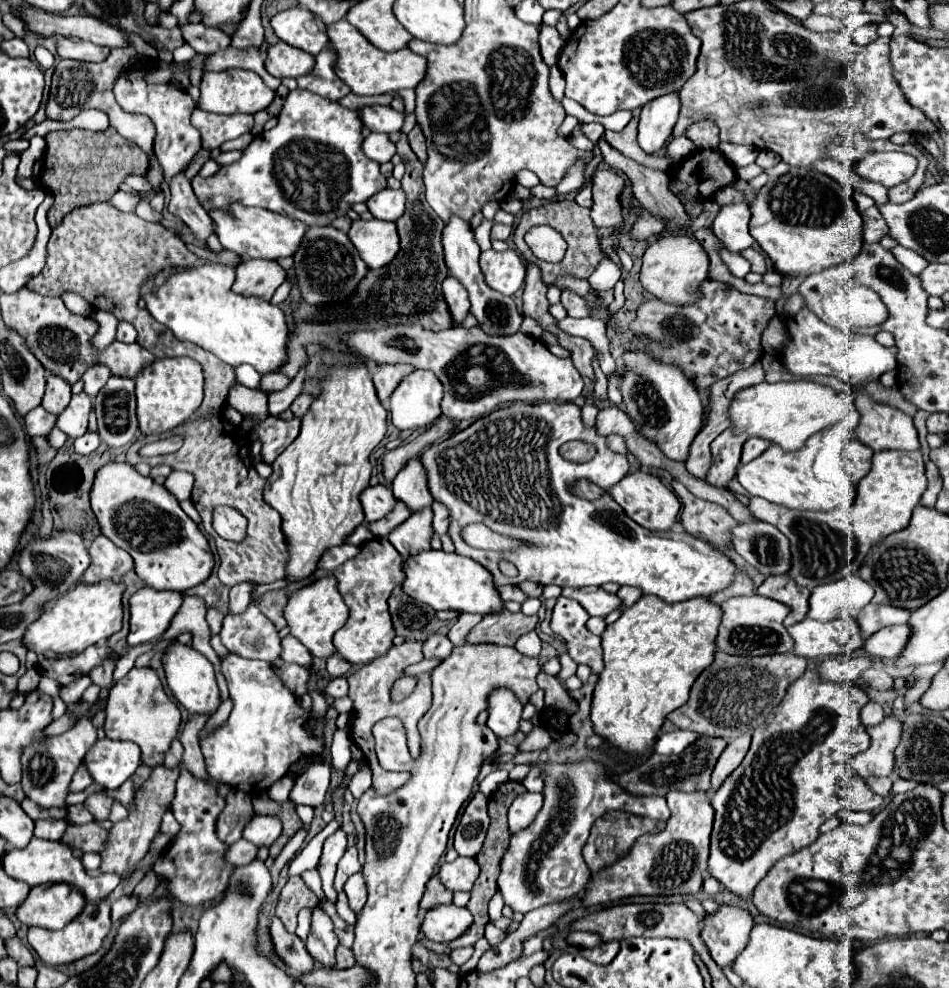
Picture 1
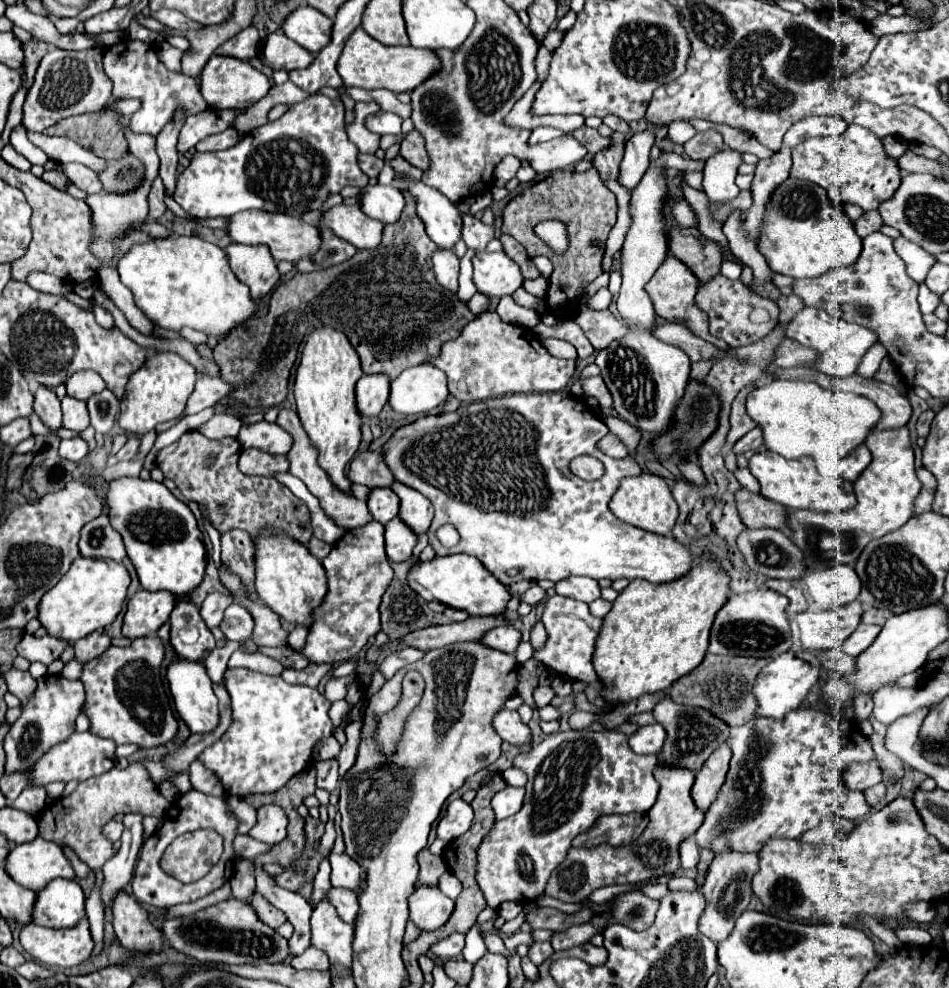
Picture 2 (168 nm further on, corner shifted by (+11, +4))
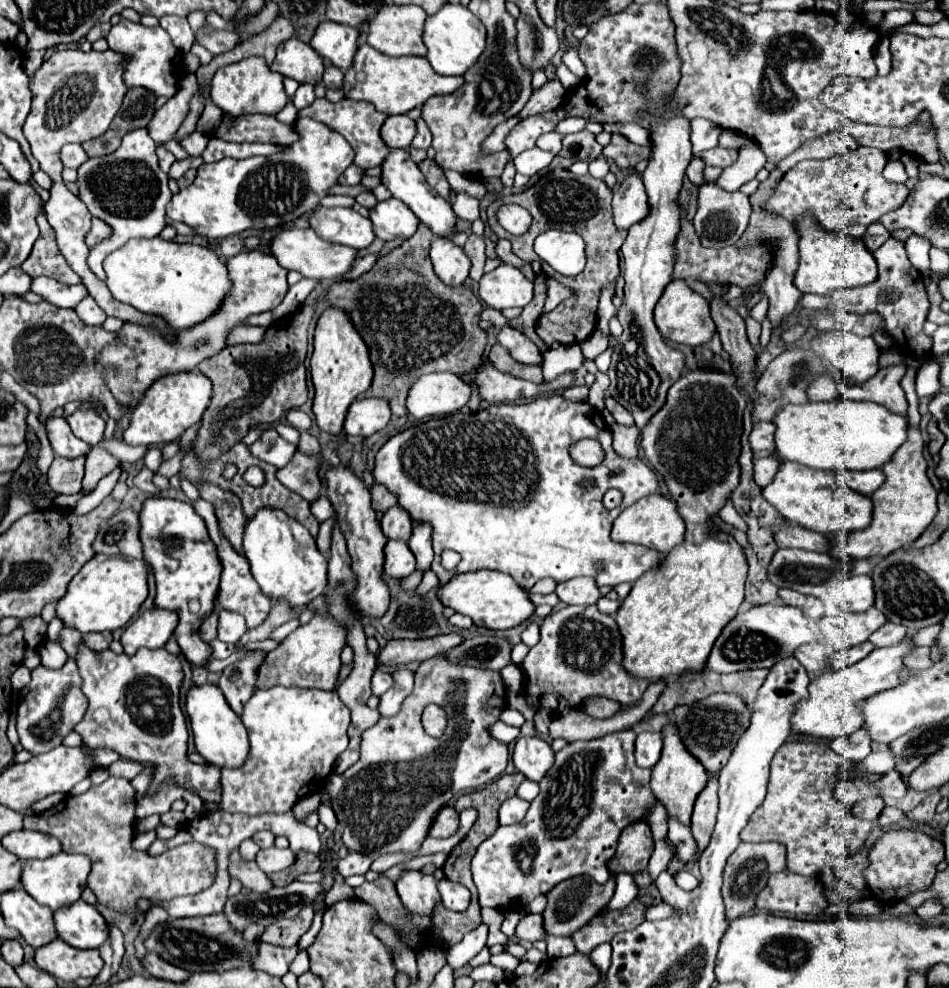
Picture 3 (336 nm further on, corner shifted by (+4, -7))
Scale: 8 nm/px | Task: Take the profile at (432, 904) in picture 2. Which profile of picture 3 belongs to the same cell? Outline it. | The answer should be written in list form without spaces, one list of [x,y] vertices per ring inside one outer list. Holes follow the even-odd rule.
[[[407,870],[395,882],[401,902],[419,914],[433,914],[433,906],[441,900],[437,892],[437,882],[431,874],[423,874],[421,870]]]

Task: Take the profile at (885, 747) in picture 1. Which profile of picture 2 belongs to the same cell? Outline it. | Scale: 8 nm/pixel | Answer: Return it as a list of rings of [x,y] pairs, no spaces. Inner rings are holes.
[[[872,759],[872,761],[866,761],[866,763],[850,763],[848,769],[844,771],[842,779],[844,779],[848,789],[864,791],[866,787],[872,787],[872,785],[880,783],[882,773],[880,773],[878,763]]]

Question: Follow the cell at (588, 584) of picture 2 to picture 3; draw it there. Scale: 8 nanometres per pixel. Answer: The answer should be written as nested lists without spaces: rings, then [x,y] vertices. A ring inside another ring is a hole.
[[[571,578],[557,584],[557,596],[565,604],[595,604],[599,600],[599,588],[593,578]]]

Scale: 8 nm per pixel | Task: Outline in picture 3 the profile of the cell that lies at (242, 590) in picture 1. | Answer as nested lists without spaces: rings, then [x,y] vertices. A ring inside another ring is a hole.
[[[213,612],[207,620],[203,620],[203,624],[199,626],[199,636],[201,636],[201,640],[203,642],[213,642],[217,636],[215,636],[215,632],[217,632],[217,612]]]

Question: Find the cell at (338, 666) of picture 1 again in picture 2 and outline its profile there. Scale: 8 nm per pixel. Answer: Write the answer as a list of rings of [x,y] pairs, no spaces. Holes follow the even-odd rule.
[[[260,647],[260,653],[268,655],[268,657],[272,657],[272,659],[278,659],[286,669],[296,669],[296,671],[300,671],[300,669],[304,669],[304,667],[310,665],[309,659],[307,660],[301,654],[298,655],[298,653],[296,653],[294,649],[290,649],[290,647],[274,647],[274,649],[270,649],[270,647]]]

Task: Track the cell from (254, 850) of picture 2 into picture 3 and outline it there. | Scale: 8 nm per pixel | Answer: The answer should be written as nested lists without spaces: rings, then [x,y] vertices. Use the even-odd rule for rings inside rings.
[[[269,848],[257,854],[257,864],[265,874],[287,870],[295,864],[295,852],[291,848]]]

